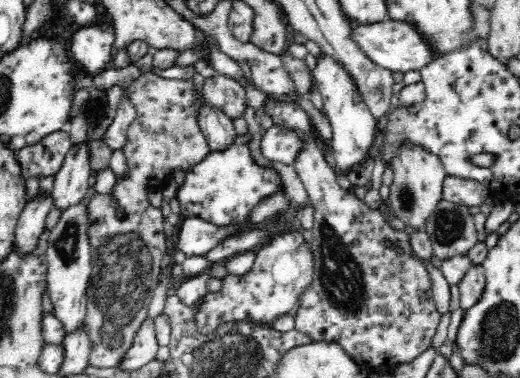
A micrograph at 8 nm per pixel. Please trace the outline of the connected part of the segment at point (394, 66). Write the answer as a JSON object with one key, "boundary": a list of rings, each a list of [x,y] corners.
{"boundary":[[[388,19],[373,25],[359,25],[354,29],[353,39],[376,64],[391,71],[421,70],[440,58],[440,52],[428,42],[416,24],[411,22]]]}

